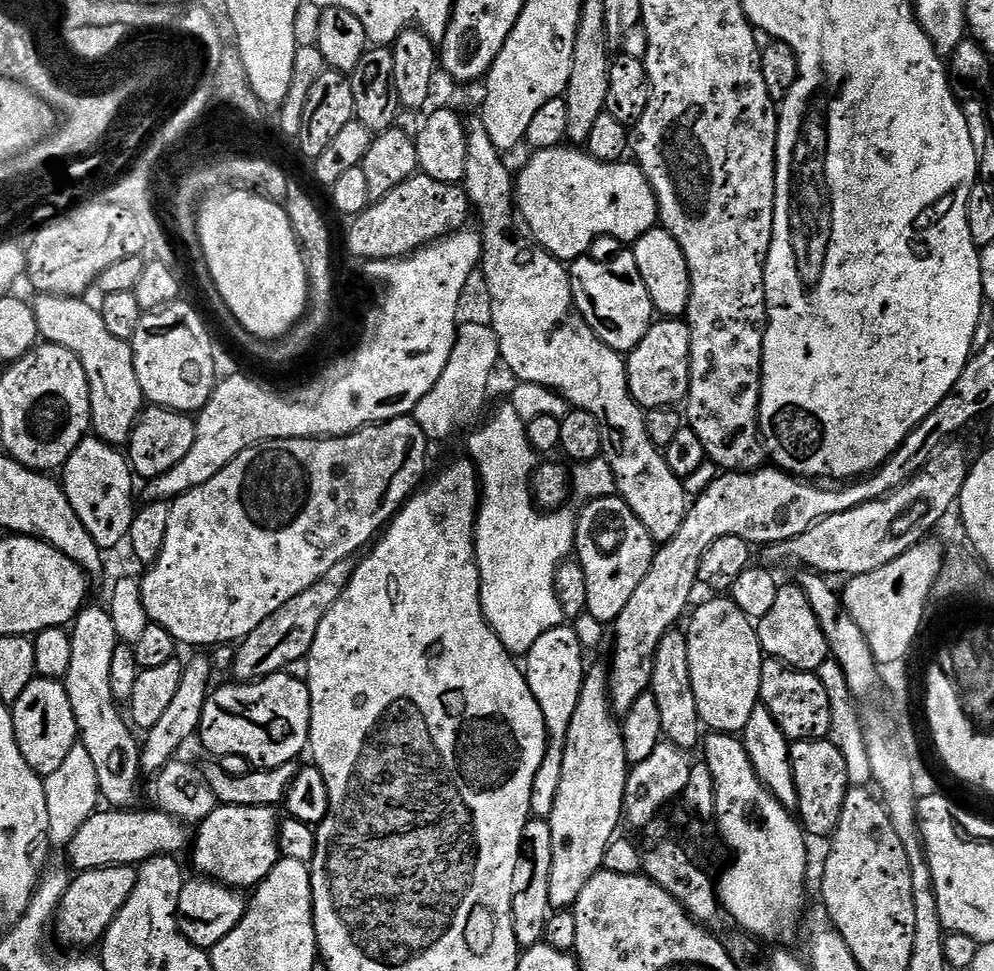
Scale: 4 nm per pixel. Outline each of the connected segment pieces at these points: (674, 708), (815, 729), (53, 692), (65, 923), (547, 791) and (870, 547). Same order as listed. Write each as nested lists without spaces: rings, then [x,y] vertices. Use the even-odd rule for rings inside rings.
[[[683,631],[667,632],[658,644],[654,660],[654,674],[650,695],[658,702],[658,714],[662,717],[663,739],[684,751],[693,751],[702,740],[702,725],[698,714],[698,701],[694,698],[694,686],[690,682],[690,650],[688,637]]]
[[[765,659],[760,683],[760,704],[770,710],[774,722],[789,742],[823,740],[831,728],[831,704],[816,672],[803,672],[780,660]]]
[[[37,678],[26,686],[26,691],[18,702],[11,705],[12,725],[18,742],[18,750],[22,750],[22,758],[42,778],[47,778],[66,762],[66,754],[77,747],[78,733],[74,722],[74,710],[70,710],[70,698],[63,683],[58,680]]]
[[[132,866],[91,868],[88,872],[79,873],[69,883],[60,907],[56,909],[54,929],[57,938],[76,948],[72,950],[88,950],[91,944],[92,947],[99,945],[110,922],[114,922],[118,910],[122,910],[126,898],[130,898],[136,885],[136,873],[137,869]]]
[[[568,624],[560,625],[542,634],[534,646],[526,653],[525,676],[530,692],[542,709],[544,724],[548,732],[548,750],[542,766],[535,775],[531,790],[532,813],[538,818],[547,818],[552,813],[554,798],[562,776],[562,759],[566,750],[570,721],[580,701],[581,686],[584,684],[584,650],[579,634]]]
[[[949,442],[898,490],[874,502],[854,506],[854,510],[830,514],[830,518],[822,518],[817,524],[810,526],[806,534],[798,534],[798,538],[771,545],[767,549],[769,558],[773,560],[771,563],[776,565],[783,560],[793,560],[794,563],[801,564],[801,569],[819,572],[828,578],[870,574],[886,566],[886,562],[894,562],[894,558],[906,554],[915,544],[921,543],[931,533],[928,531],[951,508],[953,511],[957,507],[969,469],[970,456],[968,460],[967,454],[956,442]]]

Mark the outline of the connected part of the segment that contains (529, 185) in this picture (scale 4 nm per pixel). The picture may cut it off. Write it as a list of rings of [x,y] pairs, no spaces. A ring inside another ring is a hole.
[[[576,146],[542,148],[533,151],[528,164],[514,180],[518,215],[533,240],[561,262],[571,262],[589,255],[592,243],[599,236],[613,236],[616,240],[634,242],[650,229],[657,227],[660,211],[656,195],[643,170],[635,163],[598,161]]]

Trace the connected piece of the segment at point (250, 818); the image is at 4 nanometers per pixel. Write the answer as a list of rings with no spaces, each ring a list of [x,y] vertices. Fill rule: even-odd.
[[[217,806],[194,832],[191,845],[192,864],[201,877],[227,884],[237,890],[255,889],[270,874],[277,860],[281,859],[277,813],[270,808],[254,806]]]

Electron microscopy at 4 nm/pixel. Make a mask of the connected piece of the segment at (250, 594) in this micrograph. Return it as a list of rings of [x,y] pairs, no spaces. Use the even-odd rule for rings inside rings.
[[[399,416],[387,420],[384,424],[369,424],[368,427],[352,432],[349,436],[310,440],[266,440],[263,444],[255,444],[253,448],[246,449],[221,472],[214,474],[210,482],[171,501],[170,526],[166,526],[166,542],[162,554],[139,581],[141,598],[149,621],[170,630],[177,645],[193,644],[196,650],[204,650],[207,644],[228,644],[231,640],[239,642],[246,639],[254,630],[258,630],[258,626],[262,626],[262,622],[266,622],[266,618],[270,618],[270,614],[282,610],[282,606],[286,606],[290,598],[314,586],[314,582],[318,582],[318,578],[322,578],[326,570],[338,566],[338,562],[355,557],[359,548],[367,549],[377,539],[381,529],[404,507],[404,501],[417,491],[418,485],[425,479],[424,467],[428,464],[428,447],[430,441],[422,426],[418,426],[418,422],[412,416]]]

